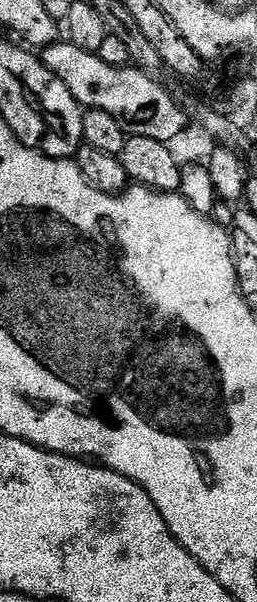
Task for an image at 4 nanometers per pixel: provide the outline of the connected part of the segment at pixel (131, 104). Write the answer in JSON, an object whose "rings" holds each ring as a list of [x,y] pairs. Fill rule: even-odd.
{"rings":[[[55,42],[40,52],[44,66],[72,90],[72,98],[83,109],[99,108],[104,114],[112,114],[127,136],[143,136],[157,140],[170,140],[182,135],[188,120],[182,108],[170,97],[170,92],[158,78],[135,66],[117,68],[108,66],[97,54],[80,50],[69,42]]]}

